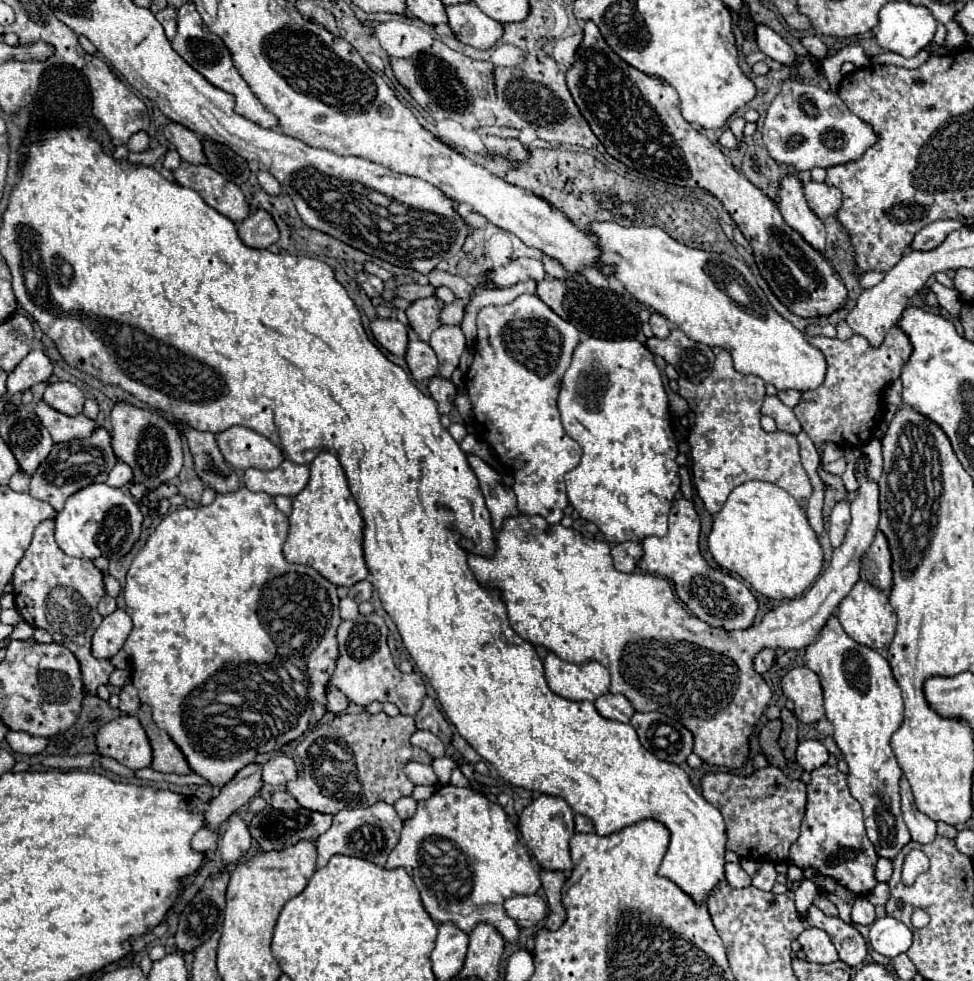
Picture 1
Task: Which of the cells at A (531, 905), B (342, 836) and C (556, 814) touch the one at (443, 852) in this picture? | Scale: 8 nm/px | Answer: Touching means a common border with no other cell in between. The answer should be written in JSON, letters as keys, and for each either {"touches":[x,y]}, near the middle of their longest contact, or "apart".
{"A":{"touches":[510,916]},"B":{"touches":[396,843]},"C":{"touches":[525,846]}}

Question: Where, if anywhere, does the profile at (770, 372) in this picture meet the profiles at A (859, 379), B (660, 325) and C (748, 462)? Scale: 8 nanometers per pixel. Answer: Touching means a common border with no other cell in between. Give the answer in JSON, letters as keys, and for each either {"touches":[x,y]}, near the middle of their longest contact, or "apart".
{"A":{"touches":[825,361]},"B":{"touches":[665,318]},"C":{"touches":[741,372]}}

